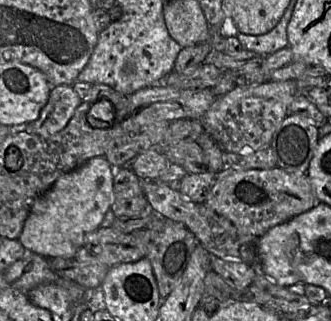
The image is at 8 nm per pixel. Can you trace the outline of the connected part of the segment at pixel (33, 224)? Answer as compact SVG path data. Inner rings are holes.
M104 156L94 157L79 168L61 175L54 184L33 203L18 241L27 251L46 258L70 258L84 246L85 235L99 229L110 209L114 194L115 168Z

